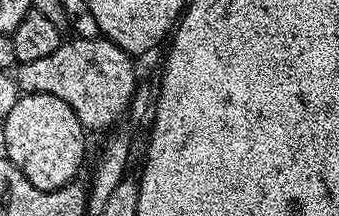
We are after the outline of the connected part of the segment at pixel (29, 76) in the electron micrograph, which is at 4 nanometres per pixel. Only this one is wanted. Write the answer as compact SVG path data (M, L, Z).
M104 38L96 40L66 39L47 58L38 58L16 69L17 87L22 93L38 92L51 94L67 102L79 118L79 122L90 133L109 128L129 108L133 91L137 88L137 68L130 56L115 42Z

